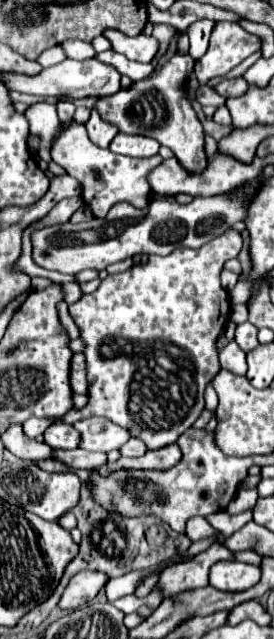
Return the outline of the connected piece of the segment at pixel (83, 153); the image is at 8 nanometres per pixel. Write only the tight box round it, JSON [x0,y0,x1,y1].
[50,121,162,217]

